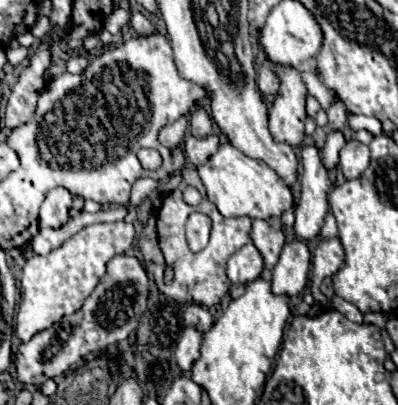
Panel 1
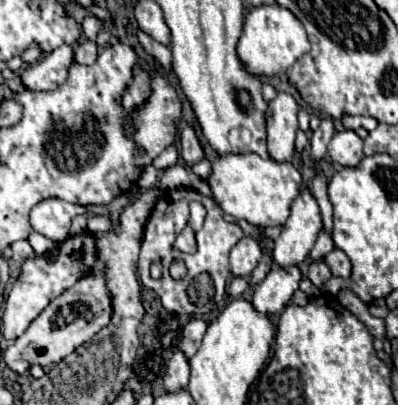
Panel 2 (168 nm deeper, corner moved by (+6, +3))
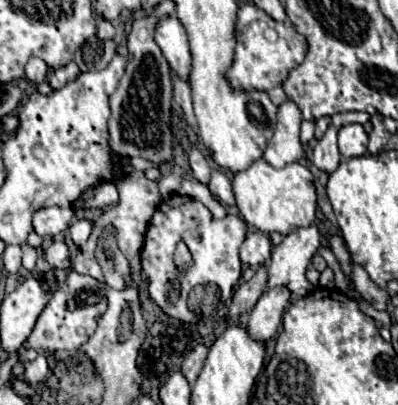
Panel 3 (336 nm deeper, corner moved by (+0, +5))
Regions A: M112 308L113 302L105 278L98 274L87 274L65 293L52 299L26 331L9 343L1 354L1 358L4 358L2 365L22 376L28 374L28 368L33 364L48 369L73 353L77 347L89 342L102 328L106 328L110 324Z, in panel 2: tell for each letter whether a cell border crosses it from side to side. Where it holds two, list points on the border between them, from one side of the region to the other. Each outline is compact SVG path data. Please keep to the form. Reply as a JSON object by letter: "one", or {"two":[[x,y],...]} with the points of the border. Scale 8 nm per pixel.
{"A":"one"}

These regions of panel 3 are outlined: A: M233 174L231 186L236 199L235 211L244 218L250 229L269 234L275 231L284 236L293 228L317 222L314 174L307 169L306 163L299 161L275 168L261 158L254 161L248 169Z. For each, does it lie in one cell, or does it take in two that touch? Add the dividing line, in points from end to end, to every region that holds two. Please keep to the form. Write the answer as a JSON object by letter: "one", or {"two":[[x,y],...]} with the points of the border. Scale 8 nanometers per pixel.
{"A":"one"}

